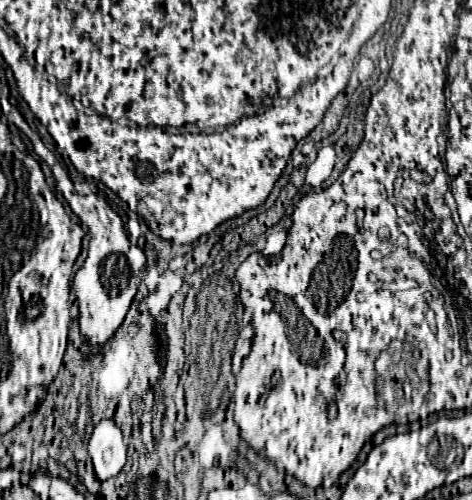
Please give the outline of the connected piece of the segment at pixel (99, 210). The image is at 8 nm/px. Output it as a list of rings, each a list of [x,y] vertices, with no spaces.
[[[20,112],[16,113],[17,128],[25,134],[33,145],[33,150],[45,162],[49,164],[53,176],[57,176],[57,188],[61,190],[61,194],[65,196],[65,200],[69,202],[73,214],[79,216],[79,220],[89,228],[89,256],[85,260],[85,264],[79,268],[79,272],[73,278],[73,288],[75,288],[75,296],[77,296],[77,304],[79,304],[79,330],[81,336],[85,338],[87,346],[93,348],[101,348],[121,326],[135,294],[139,288],[139,282],[143,278],[143,268],[145,268],[145,254],[141,250],[137,250],[137,262],[129,260],[129,252],[131,252],[131,244],[127,238],[127,232],[123,228],[121,218],[111,210],[111,206],[99,198],[97,194],[89,194],[89,196],[79,196],[75,192],[75,186],[69,177],[68,172],[63,170],[63,166],[59,164],[55,155],[47,149],[42,142],[37,131],[32,130]]]

